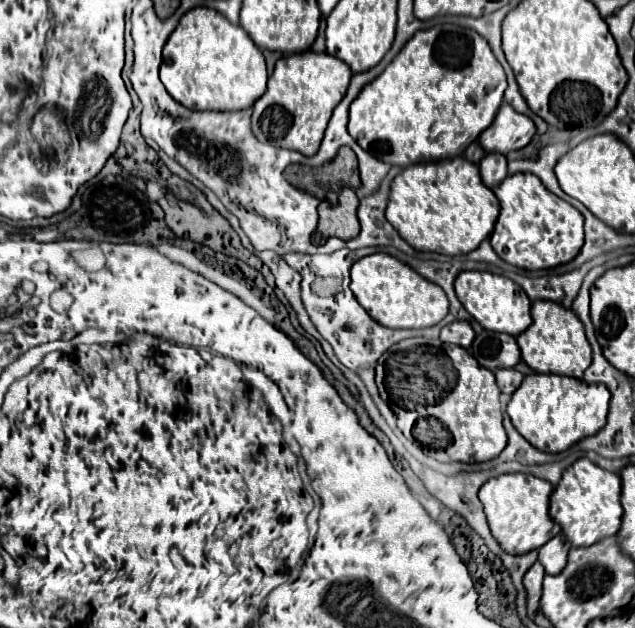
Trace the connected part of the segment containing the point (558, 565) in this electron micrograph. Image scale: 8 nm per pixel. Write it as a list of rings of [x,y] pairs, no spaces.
[[[558,534],[554,536],[552,540],[548,540],[542,548],[540,548],[540,562],[546,570],[546,574],[558,574],[564,570],[566,566],[566,556],[568,556],[568,550],[570,550],[570,542],[566,540],[564,534]]]

